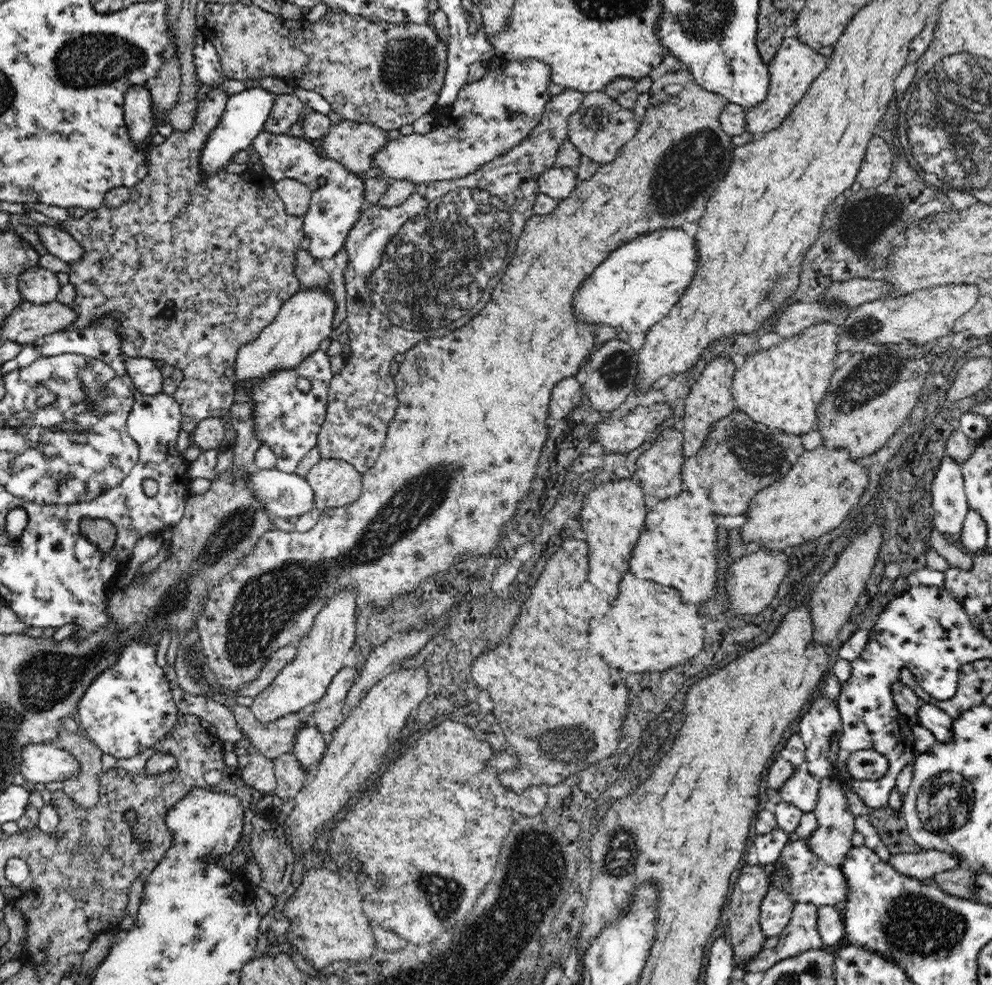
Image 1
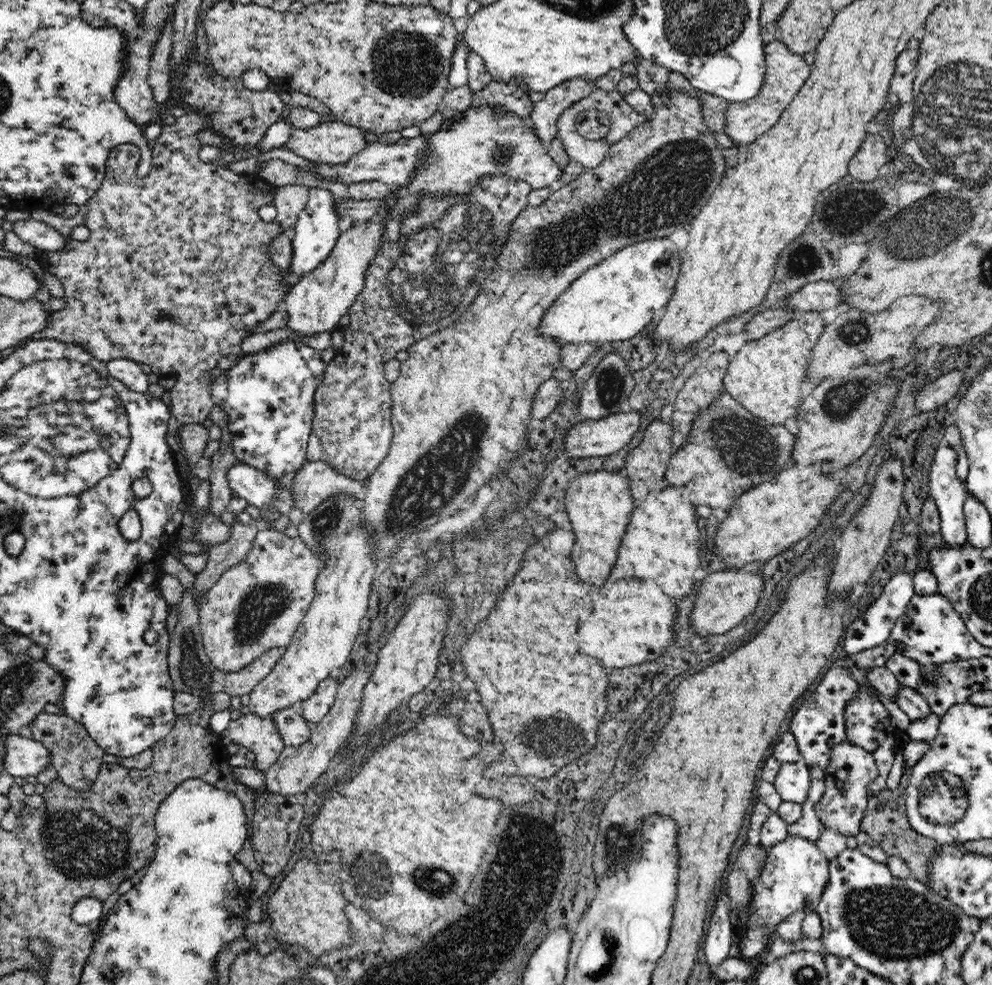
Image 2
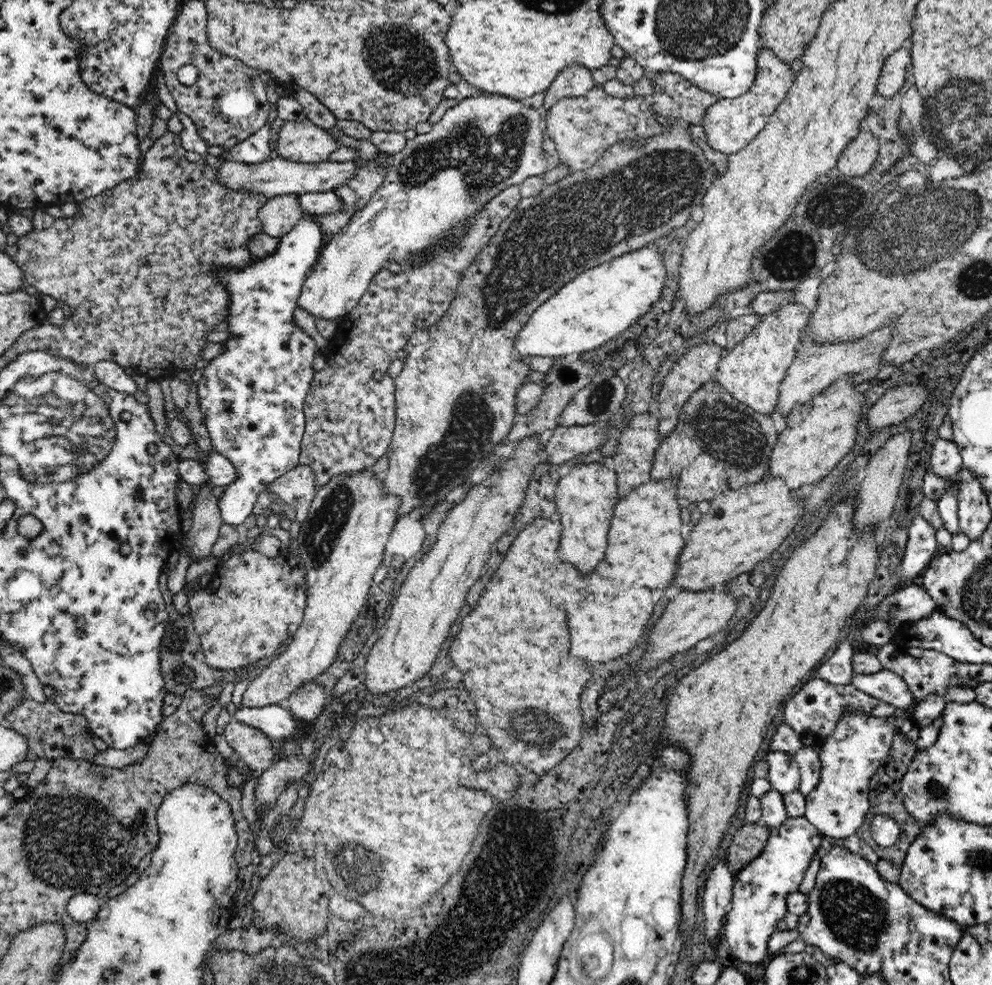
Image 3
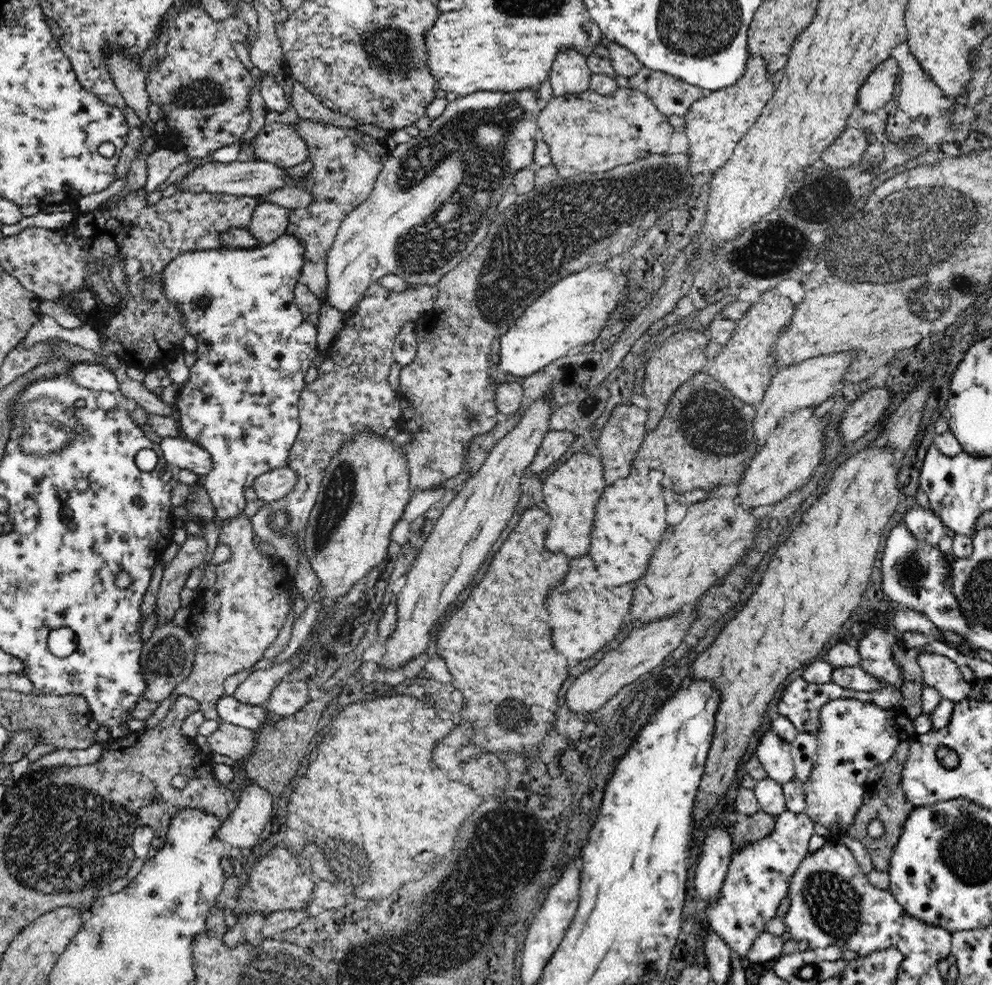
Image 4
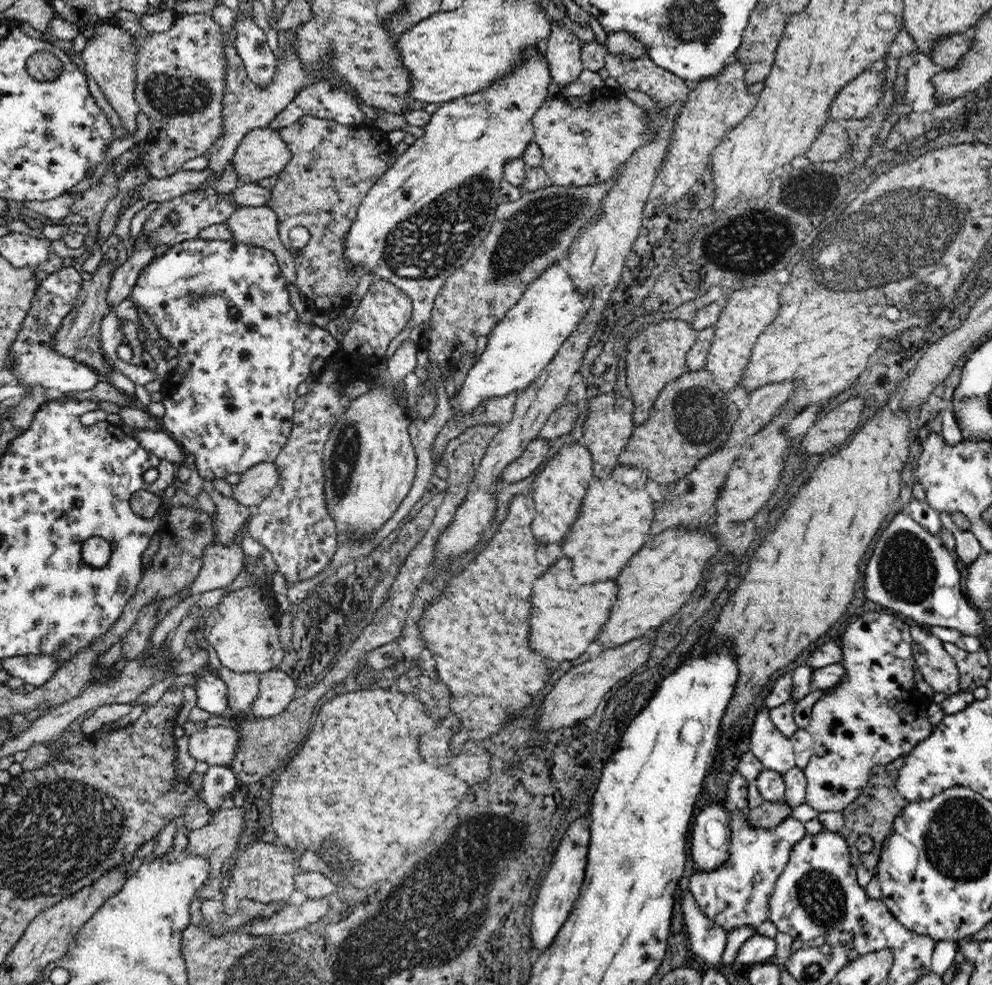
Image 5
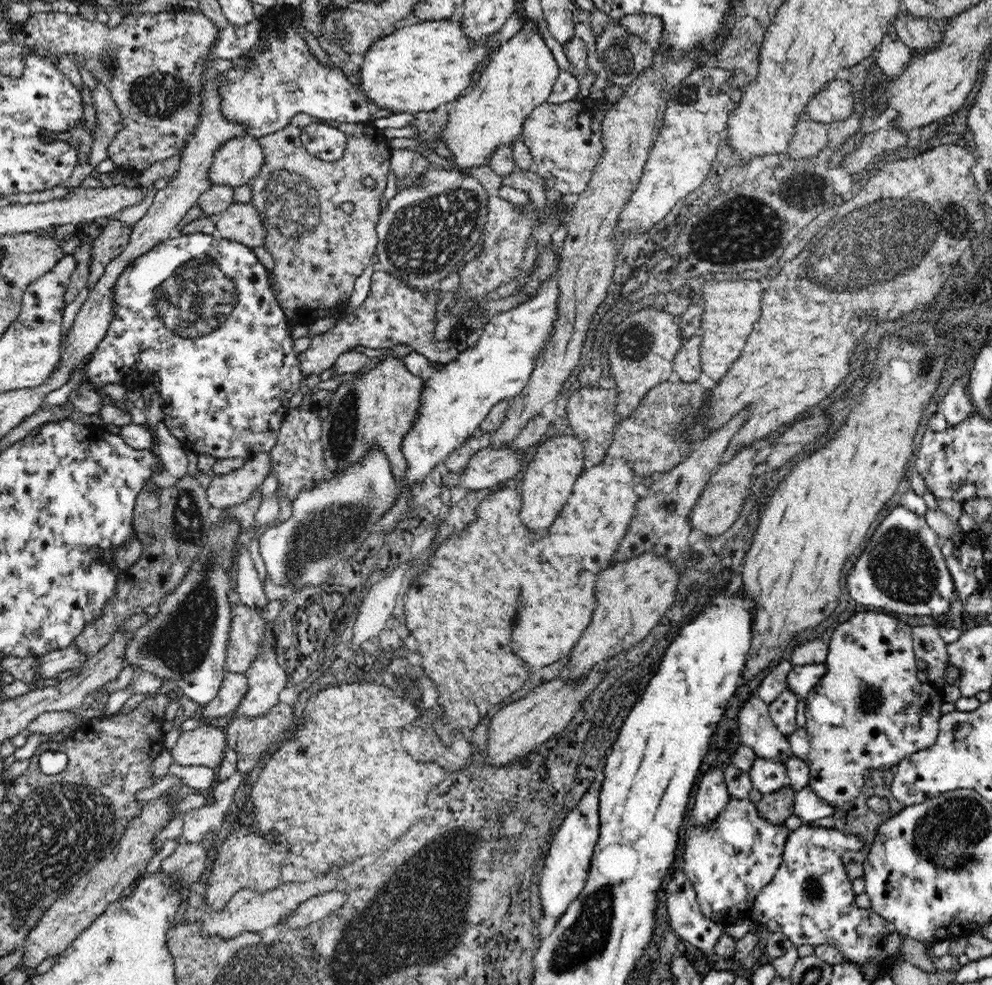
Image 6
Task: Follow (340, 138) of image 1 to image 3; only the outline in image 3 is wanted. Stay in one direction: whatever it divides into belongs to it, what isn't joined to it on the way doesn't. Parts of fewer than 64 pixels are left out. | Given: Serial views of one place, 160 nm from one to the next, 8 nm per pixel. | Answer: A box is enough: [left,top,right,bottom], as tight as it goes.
[274,120,341,163]

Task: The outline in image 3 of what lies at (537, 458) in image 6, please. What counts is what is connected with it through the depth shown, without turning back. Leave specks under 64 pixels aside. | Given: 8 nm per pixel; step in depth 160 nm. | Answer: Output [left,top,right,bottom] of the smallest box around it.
[556,462,620,572]

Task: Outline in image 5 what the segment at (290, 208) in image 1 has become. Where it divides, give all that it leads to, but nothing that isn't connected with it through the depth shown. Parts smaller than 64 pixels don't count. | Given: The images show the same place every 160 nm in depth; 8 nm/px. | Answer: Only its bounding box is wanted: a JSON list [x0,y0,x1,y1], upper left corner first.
[226,205,296,285]

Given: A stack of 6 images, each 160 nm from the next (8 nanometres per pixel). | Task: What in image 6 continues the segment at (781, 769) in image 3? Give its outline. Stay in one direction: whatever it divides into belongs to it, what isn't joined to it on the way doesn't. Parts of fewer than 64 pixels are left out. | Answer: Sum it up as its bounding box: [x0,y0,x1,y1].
[737,693,793,762]

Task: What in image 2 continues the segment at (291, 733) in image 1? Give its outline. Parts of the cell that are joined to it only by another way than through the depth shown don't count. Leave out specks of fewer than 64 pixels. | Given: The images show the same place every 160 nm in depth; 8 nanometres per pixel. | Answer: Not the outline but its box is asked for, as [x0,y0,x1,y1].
[226,713,283,771]

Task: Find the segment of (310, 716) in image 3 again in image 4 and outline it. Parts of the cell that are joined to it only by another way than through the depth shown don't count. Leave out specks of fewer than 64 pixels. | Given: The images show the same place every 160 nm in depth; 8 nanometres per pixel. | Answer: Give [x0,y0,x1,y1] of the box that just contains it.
[264,681,310,717]

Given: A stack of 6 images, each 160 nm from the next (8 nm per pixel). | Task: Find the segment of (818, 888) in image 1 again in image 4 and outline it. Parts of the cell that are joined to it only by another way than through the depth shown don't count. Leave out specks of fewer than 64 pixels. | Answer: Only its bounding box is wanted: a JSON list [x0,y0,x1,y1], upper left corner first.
[696,812,814,957]

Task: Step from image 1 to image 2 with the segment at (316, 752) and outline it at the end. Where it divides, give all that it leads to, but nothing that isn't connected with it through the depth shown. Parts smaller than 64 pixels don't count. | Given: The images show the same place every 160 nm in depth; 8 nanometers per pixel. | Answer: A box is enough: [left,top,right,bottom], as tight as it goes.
[270,707,311,748]

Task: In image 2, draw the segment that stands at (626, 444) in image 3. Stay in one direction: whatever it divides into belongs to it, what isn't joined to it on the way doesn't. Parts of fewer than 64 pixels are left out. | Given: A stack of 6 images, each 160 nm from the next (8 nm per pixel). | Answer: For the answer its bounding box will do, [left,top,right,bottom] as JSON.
[624,419,675,504]

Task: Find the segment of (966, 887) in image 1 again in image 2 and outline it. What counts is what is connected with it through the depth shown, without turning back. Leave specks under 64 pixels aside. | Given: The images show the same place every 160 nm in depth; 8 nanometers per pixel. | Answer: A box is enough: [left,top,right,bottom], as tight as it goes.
[861,767,938,881]

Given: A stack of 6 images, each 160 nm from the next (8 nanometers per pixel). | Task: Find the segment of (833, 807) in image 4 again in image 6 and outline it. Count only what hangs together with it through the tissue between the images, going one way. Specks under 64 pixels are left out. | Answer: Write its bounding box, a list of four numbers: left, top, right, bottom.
[805,610,945,807]

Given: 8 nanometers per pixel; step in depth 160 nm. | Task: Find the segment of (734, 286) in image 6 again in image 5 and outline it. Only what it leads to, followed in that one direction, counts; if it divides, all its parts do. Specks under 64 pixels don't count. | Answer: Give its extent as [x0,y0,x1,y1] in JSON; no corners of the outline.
[705,286,779,392]

